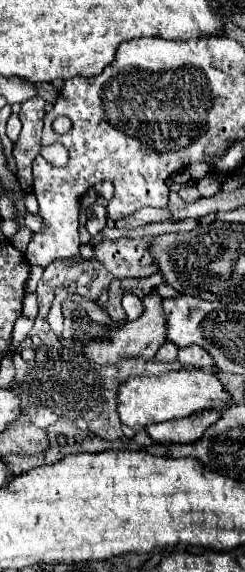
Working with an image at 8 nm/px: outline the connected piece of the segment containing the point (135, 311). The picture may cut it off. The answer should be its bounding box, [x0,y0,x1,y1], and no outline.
[122,294,144,320]

